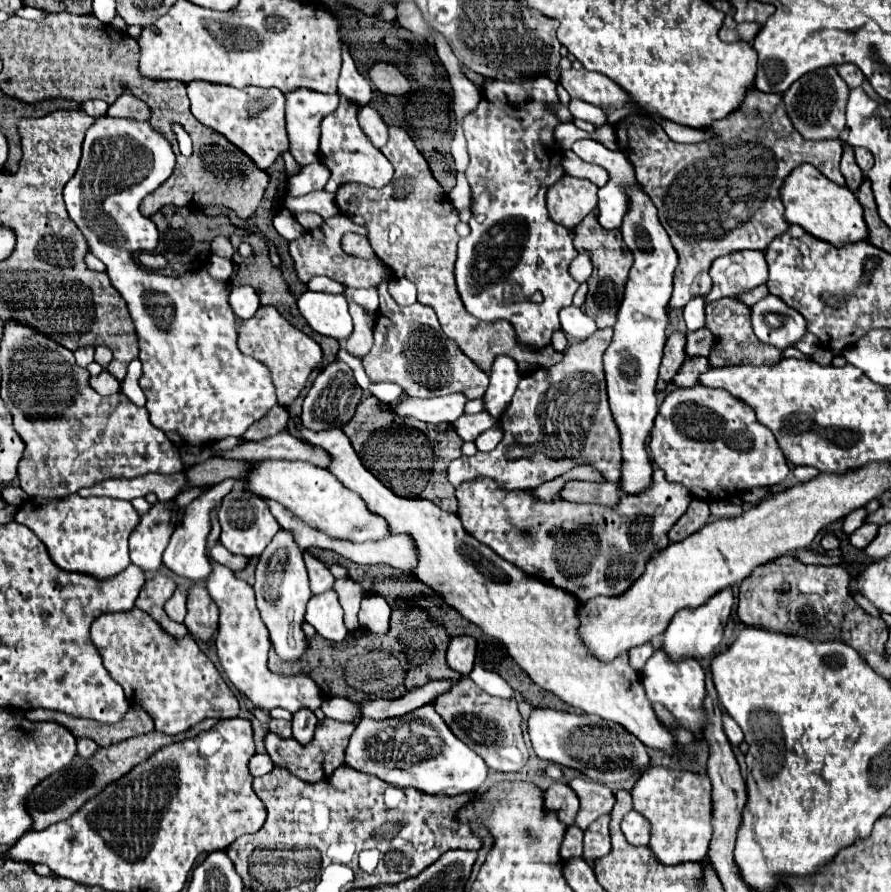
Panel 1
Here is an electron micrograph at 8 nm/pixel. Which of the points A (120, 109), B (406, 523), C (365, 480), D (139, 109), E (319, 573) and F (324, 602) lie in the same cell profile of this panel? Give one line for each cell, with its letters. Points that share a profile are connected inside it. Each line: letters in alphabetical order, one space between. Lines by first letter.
A D
B C
E
F

